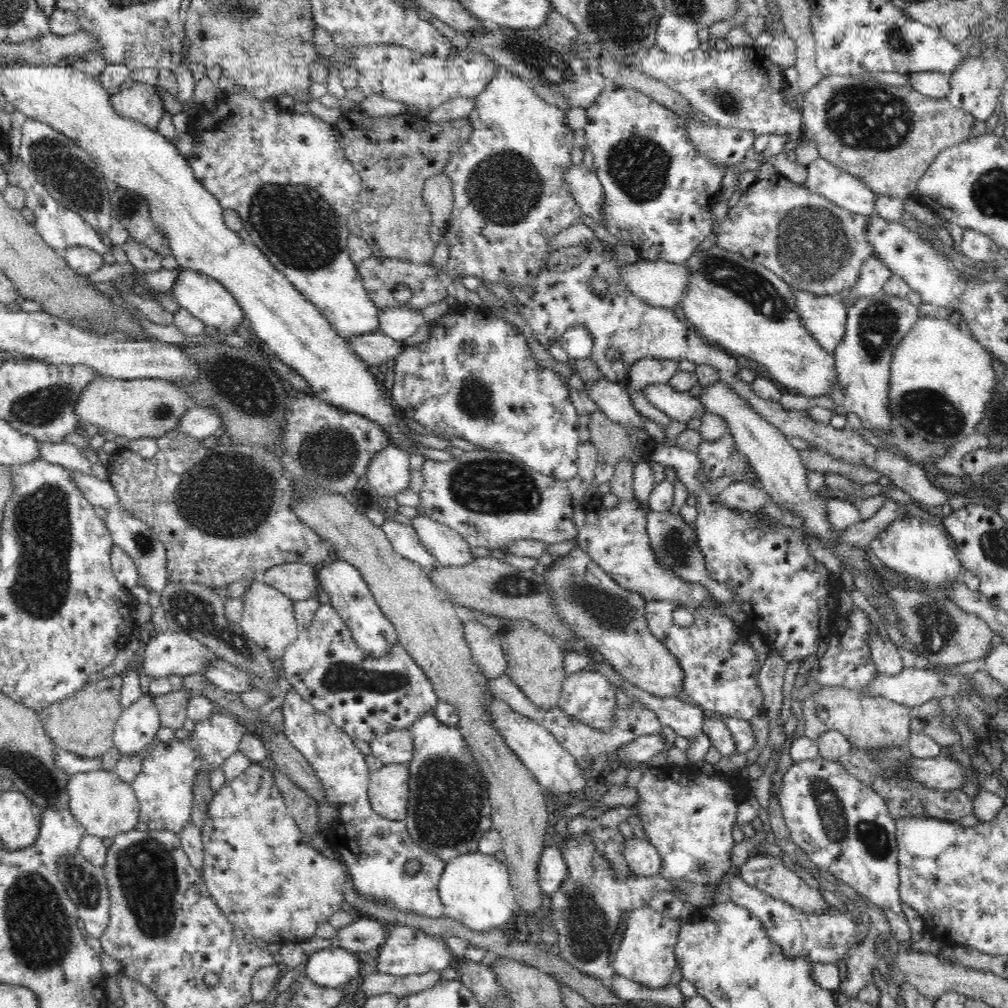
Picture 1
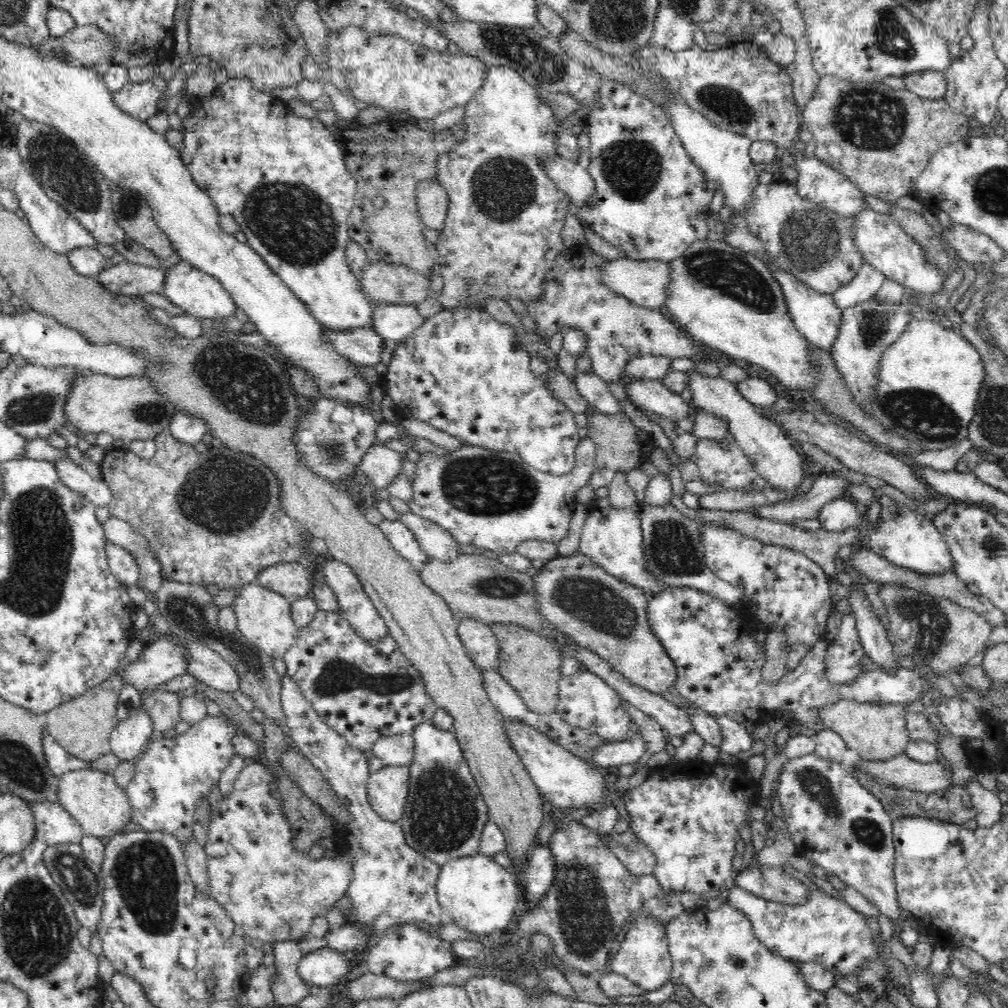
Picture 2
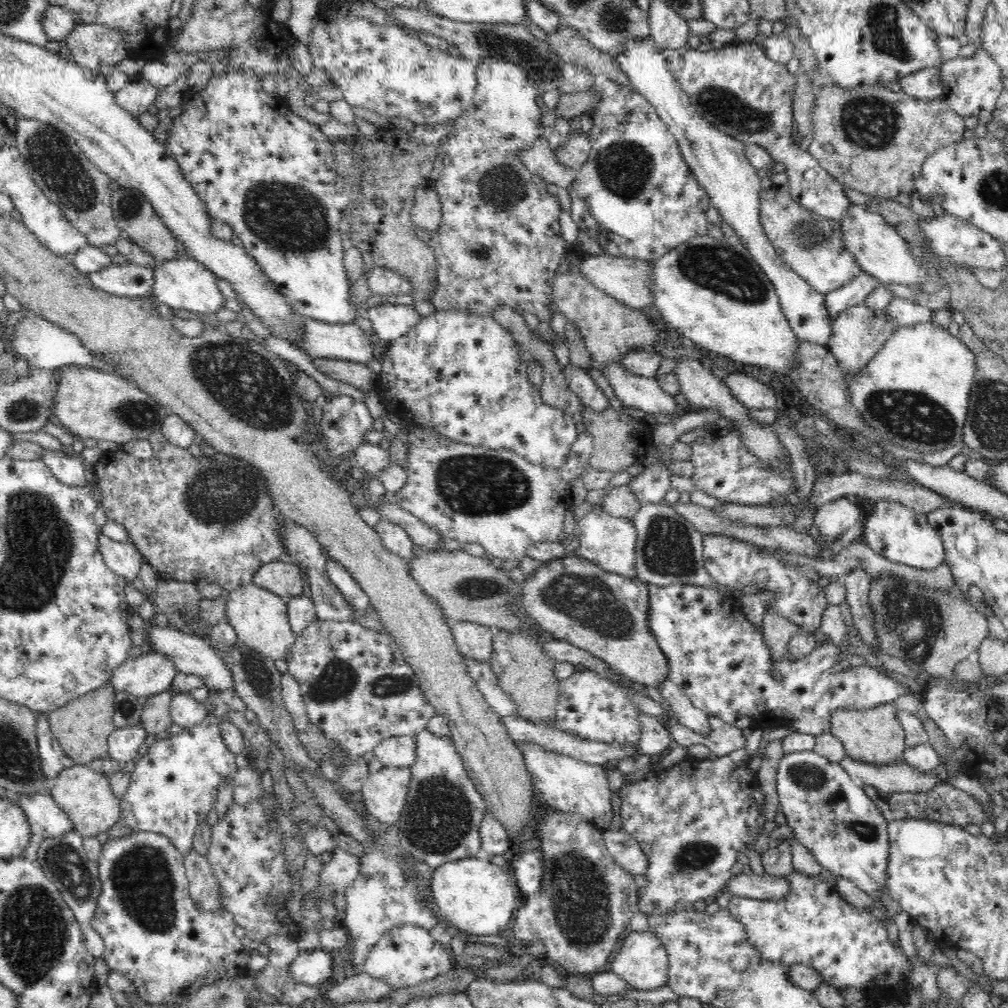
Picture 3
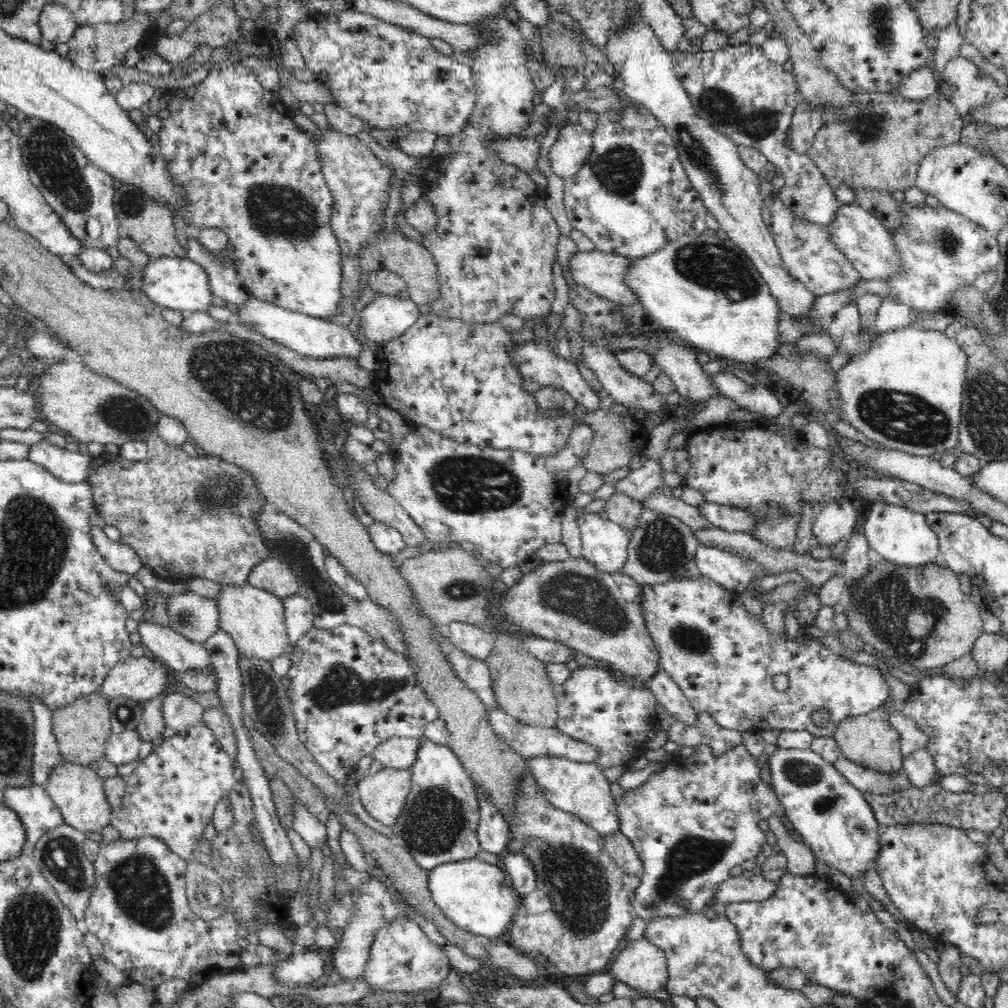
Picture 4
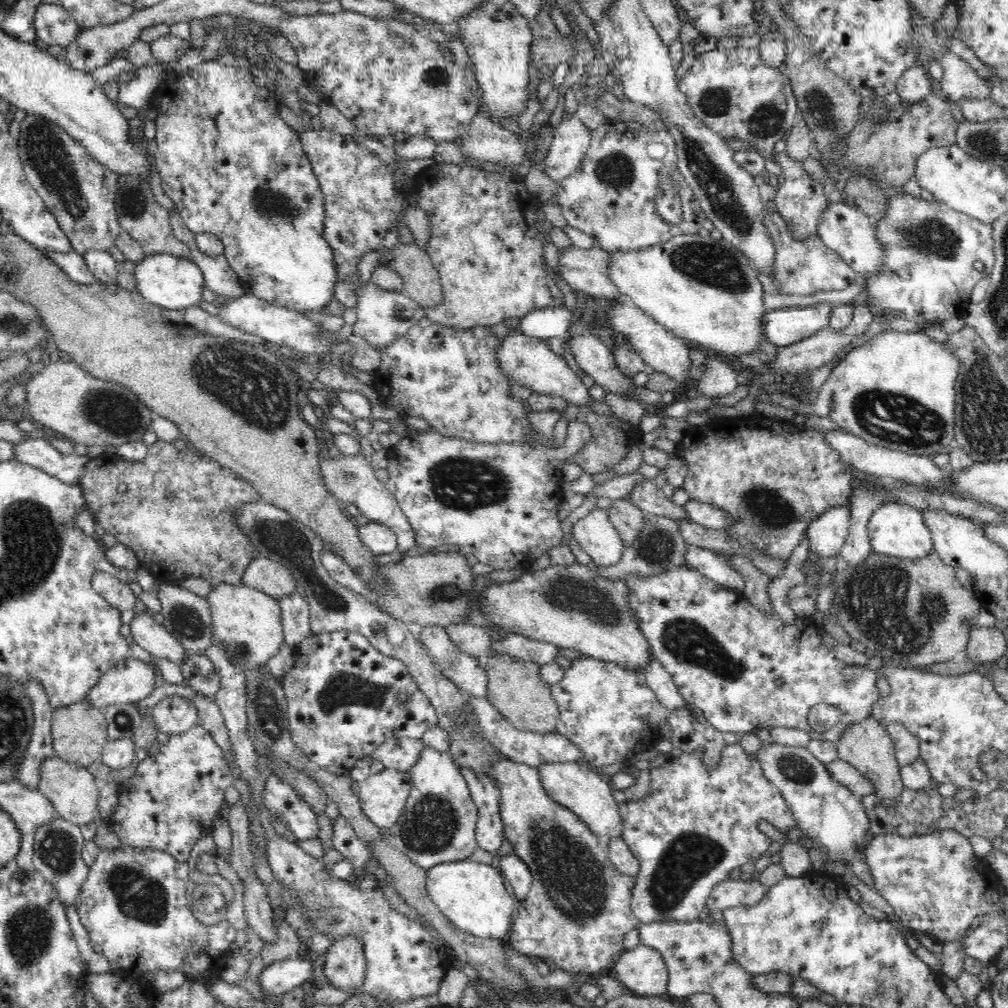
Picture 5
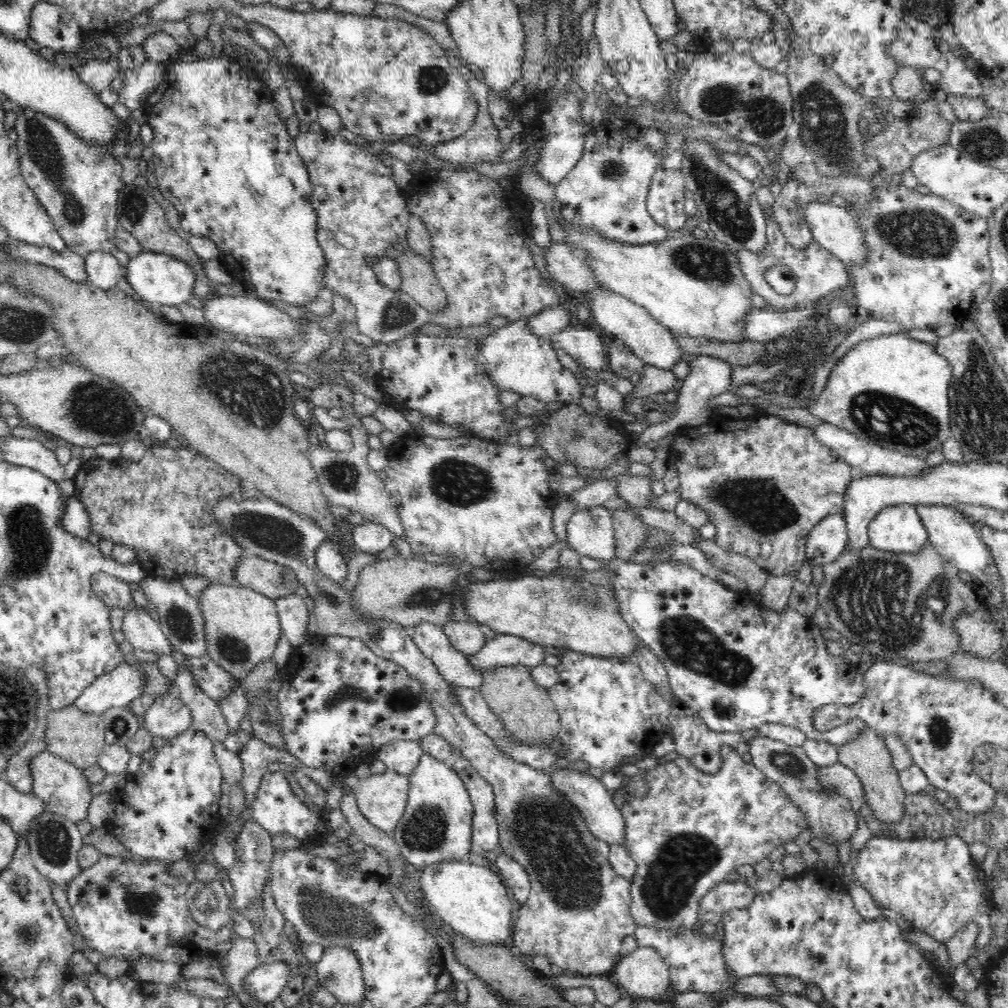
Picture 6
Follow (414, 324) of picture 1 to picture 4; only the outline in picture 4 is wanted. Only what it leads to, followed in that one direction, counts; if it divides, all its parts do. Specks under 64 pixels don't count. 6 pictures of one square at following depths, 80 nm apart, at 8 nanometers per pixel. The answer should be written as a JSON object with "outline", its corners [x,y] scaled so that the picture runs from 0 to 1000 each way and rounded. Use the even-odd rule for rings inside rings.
{"outline":[[[373,291],[356,313],[360,332],[376,344],[399,333],[418,313],[409,297]]]}

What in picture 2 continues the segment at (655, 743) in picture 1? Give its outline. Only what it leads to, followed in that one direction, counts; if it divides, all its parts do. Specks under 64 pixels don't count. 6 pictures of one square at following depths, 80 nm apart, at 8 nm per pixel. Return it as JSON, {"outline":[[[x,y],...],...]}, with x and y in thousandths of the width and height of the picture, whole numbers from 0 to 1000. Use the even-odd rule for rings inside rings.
{"outline":[[[637,731],[623,735],[609,735],[608,737],[599,737],[593,739],[586,748],[586,754],[590,758],[598,760],[613,760],[633,756],[640,747],[640,738]]]}

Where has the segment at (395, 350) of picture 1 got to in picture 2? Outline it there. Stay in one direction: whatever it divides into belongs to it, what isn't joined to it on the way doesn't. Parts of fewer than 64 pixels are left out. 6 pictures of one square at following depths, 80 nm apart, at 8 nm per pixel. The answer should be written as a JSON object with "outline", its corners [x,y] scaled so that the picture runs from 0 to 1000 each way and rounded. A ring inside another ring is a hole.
{"outline":[[[321,324],[320,335],[337,353],[349,357],[351,362],[373,363],[378,359],[381,335],[370,325],[331,327]]]}

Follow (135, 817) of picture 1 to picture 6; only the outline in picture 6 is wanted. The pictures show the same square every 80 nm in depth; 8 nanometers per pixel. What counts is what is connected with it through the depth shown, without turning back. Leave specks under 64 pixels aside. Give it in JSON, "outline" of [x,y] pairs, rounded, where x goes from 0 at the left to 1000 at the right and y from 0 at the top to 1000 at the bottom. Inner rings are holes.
{"outline":[[[48,743],[35,748],[29,754],[29,761],[33,774],[31,786],[45,796],[46,805],[64,810],[74,816],[86,811],[88,798],[93,790],[89,787],[91,778],[86,775],[81,764],[51,747]]]}

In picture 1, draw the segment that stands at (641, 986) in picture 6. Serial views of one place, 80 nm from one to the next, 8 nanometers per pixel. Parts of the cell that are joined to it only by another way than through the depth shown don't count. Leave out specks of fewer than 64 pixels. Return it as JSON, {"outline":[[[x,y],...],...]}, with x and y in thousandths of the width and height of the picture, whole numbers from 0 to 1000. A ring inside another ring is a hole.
{"outline":[[[643,896],[625,905],[618,932],[606,956],[611,966],[645,980],[654,981],[664,977],[672,958],[670,938],[675,918],[672,912],[659,910]]]}

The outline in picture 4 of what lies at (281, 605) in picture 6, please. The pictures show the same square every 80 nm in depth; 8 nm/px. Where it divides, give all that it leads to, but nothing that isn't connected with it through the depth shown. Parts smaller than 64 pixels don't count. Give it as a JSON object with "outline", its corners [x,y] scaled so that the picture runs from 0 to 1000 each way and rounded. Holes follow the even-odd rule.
{"outline":[[[292,590],[280,594],[283,604],[283,618],[288,634],[288,641],[292,642],[304,627],[311,623],[312,607],[309,598],[300,591]]]}

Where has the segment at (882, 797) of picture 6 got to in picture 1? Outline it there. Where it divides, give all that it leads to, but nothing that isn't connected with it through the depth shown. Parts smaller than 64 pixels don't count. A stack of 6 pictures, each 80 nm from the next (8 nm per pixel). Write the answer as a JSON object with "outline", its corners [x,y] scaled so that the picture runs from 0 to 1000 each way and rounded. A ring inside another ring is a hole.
{"outline":[[[815,681],[810,688],[802,690],[795,698],[799,713],[798,729],[806,734],[816,726],[830,724],[844,738],[844,742],[891,742],[899,740],[904,726],[903,702],[875,691],[867,691],[856,685],[837,681]]]}

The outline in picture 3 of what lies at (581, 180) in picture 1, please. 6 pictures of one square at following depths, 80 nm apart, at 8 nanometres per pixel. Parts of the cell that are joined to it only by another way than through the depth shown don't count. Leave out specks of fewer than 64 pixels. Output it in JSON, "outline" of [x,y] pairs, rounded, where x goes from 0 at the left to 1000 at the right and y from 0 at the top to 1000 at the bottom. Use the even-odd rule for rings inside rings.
{"outline":[[[534,138],[533,142],[516,151],[516,160],[524,170],[538,176],[544,182],[558,187],[564,187],[574,180],[575,168],[562,168],[556,159],[552,158],[550,150],[546,148],[544,138]]]}

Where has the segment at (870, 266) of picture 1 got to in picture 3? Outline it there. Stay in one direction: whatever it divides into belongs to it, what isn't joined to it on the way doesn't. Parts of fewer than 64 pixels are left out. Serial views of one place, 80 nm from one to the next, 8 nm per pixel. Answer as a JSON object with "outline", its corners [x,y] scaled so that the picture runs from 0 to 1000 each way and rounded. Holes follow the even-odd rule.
{"outline":[[[853,270],[843,282],[819,291],[817,296],[822,313],[828,315],[832,310],[844,304],[857,303],[860,292],[863,292],[863,289],[866,289],[871,282],[873,280],[870,276],[862,274],[858,270]]]}

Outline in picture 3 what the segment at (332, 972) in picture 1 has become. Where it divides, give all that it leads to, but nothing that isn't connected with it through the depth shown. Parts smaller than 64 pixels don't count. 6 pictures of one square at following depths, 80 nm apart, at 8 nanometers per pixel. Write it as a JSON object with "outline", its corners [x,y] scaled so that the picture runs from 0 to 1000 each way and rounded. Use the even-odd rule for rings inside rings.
{"outline":[[[318,940],[313,942],[298,942],[296,948],[289,954],[288,968],[298,975],[316,978],[329,968],[327,945]]]}

